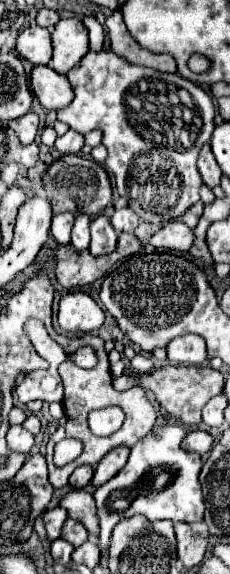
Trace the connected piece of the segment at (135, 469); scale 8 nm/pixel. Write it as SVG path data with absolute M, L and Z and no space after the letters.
M179 424L155 426L145 438L141 438L133 448L129 462L119 470L107 484L95 488L93 498L97 502L99 518L99 548L101 558L107 556L111 544L111 530L125 518L143 514L151 522L171 520L171 522L201 522L205 512L199 472L201 456L197 452L185 452L181 440L187 430Z

